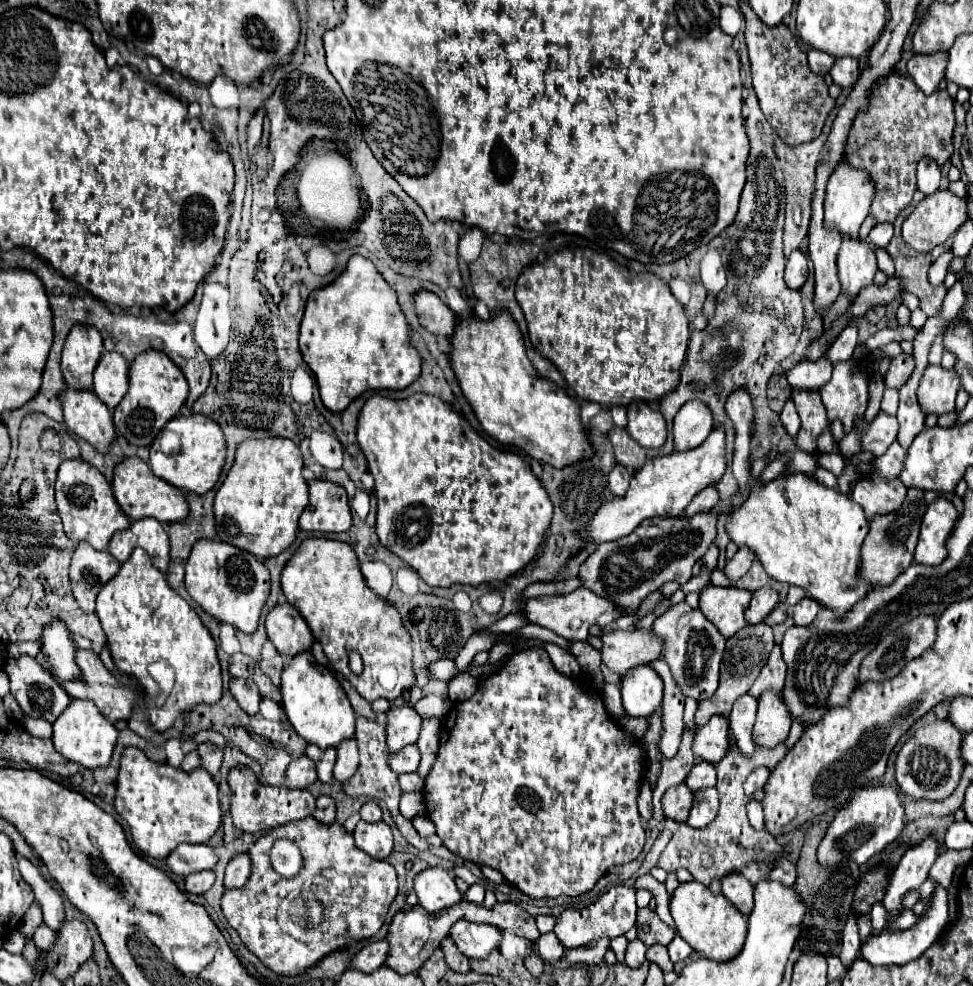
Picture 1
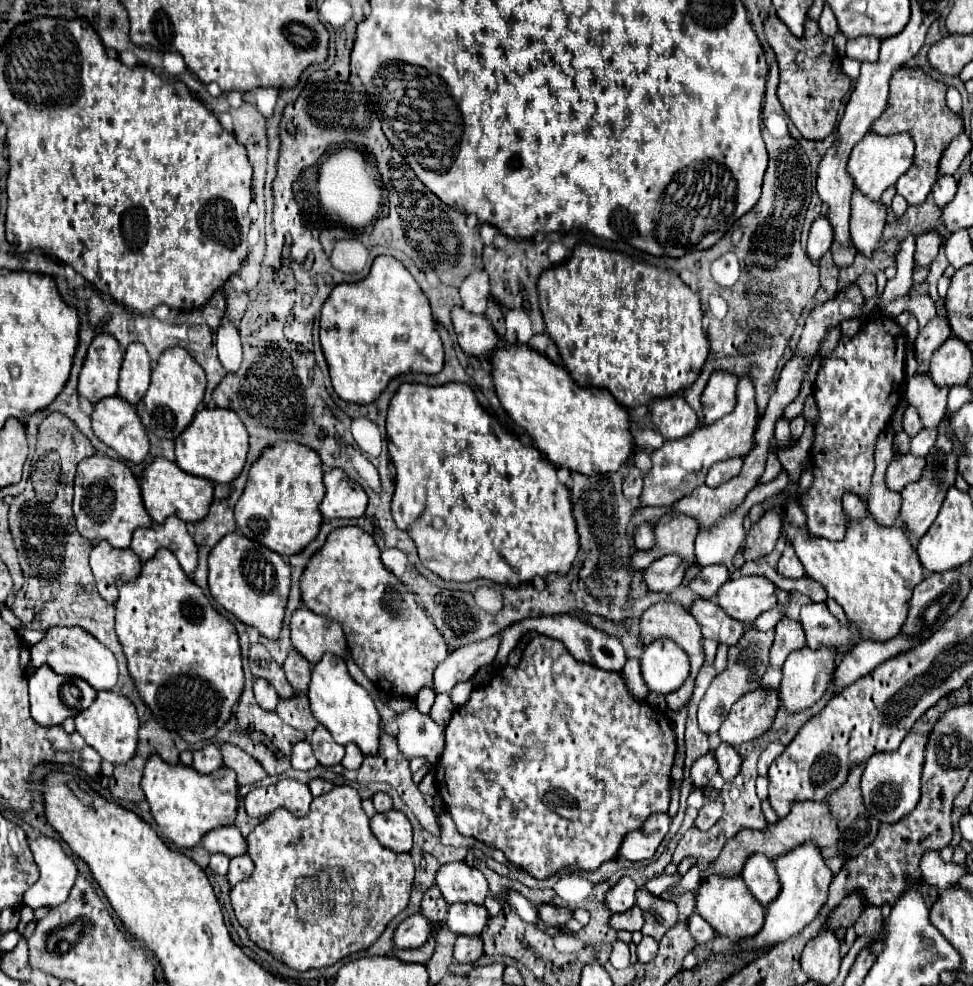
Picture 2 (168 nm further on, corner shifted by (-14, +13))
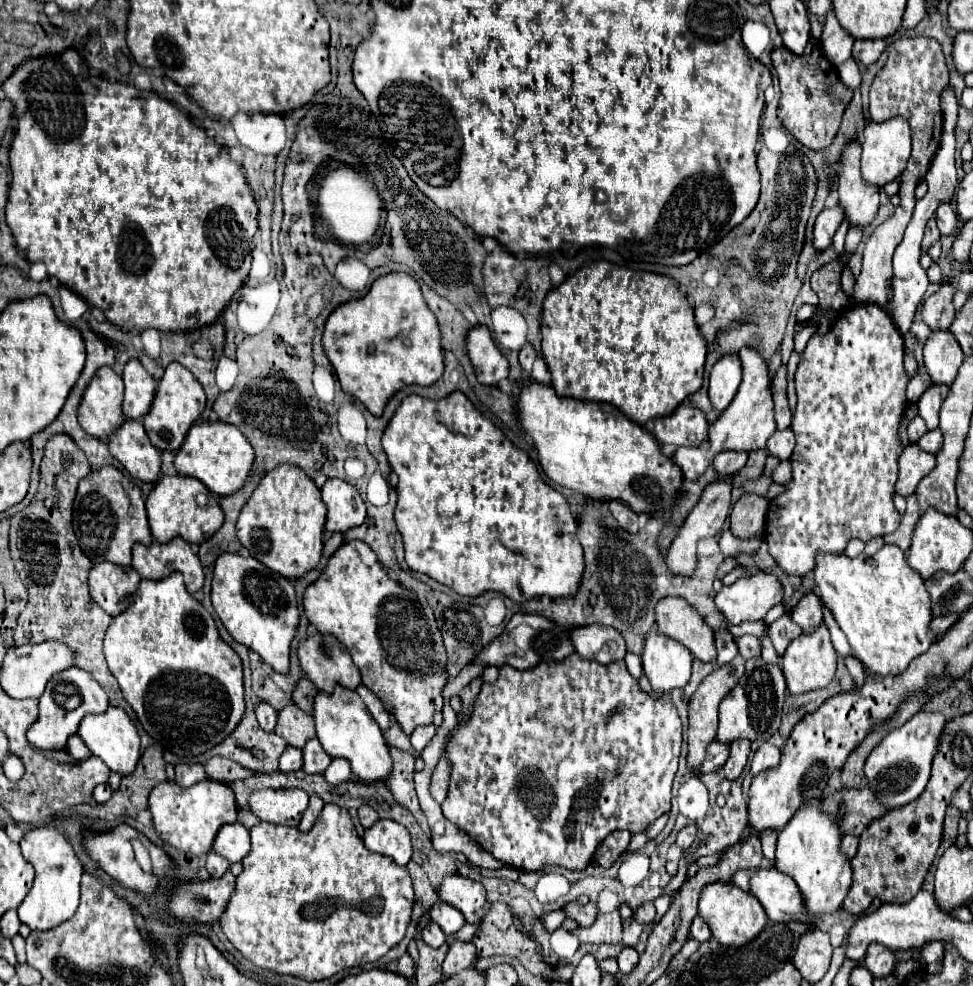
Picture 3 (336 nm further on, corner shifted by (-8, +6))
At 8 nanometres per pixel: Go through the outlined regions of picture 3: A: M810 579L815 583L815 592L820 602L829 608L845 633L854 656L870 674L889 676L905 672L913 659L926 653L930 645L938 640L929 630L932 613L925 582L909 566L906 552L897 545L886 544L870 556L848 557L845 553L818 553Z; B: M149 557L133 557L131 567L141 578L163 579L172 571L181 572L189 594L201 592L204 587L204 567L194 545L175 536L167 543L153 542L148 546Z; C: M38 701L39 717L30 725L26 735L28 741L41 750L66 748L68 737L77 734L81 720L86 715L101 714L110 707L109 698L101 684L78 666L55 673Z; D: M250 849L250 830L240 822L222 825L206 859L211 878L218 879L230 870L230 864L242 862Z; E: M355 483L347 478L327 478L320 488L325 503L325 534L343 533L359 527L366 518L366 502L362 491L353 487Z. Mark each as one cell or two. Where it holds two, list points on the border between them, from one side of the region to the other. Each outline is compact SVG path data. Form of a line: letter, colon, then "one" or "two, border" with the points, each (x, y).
A: one
B: one
C: one
D: two, border (208, 854), (211, 852), (220, 854), (229, 864)
E: one

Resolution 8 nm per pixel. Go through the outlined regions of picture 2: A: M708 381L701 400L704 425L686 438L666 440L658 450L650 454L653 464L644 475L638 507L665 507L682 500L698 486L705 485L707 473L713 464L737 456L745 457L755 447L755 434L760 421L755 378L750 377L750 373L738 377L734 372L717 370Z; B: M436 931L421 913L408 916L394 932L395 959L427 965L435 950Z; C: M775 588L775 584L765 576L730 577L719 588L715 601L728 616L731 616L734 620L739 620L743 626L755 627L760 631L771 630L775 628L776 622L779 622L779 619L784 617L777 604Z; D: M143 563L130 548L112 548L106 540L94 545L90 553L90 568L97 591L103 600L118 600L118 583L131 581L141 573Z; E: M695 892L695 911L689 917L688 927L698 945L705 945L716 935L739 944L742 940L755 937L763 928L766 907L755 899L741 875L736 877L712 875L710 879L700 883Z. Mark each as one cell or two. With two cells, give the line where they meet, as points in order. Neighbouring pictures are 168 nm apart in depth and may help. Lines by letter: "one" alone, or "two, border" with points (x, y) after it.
A: two, border (740, 377), (736, 386), (736, 403), (732, 410), (704, 425)
B: two, border (434, 934), (417, 947), (394, 949)
C: two, border (777, 605), (763, 611), (750, 625)
D: one
E: two, border (695, 911), (710, 925), (716, 934)

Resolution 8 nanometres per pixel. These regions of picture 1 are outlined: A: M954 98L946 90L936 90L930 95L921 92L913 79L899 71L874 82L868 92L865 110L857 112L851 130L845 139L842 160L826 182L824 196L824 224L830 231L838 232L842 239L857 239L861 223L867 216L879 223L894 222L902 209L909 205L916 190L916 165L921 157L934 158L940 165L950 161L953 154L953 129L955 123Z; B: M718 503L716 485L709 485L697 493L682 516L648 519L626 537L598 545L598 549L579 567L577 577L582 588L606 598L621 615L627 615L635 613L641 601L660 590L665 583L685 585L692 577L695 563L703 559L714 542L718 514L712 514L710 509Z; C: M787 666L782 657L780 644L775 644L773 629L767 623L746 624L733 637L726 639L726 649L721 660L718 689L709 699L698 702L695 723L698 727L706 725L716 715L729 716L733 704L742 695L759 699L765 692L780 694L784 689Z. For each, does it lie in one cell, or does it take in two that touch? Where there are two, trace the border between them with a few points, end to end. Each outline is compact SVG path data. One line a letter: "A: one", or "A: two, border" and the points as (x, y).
A: two, border (842, 159), (851, 167), (861, 169), (872, 180), (873, 193), (868, 211), (870, 213)
B: two, border (709, 512), (698, 512), (691, 516), (682, 516)
C: two, border (776, 644), (771, 649), (768, 658), (750, 685), (748, 693)

